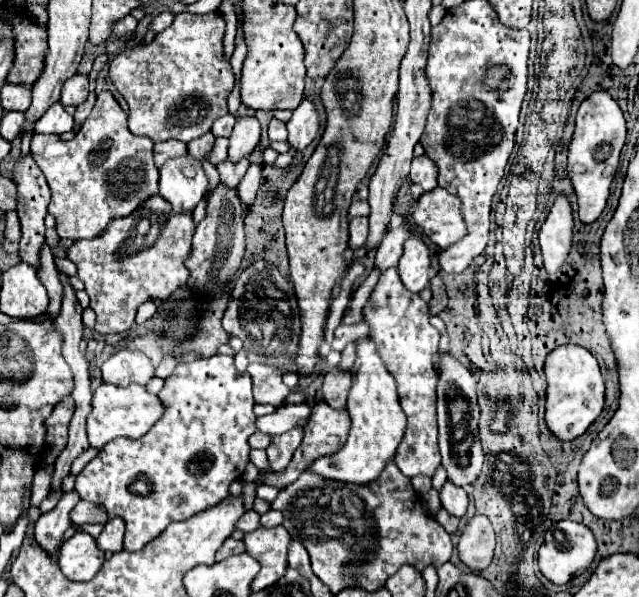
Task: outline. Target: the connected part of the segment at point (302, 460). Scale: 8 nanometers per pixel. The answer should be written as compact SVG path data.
M318 401L312 407L312 415L304 427L304 439L300 443L300 447L294 451L292 461L288 463L288 467L280 473L274 473L270 479L266 479L266 485L276 485L276 487L286 487L290 481L294 481L306 467L310 461L322 457L322 455L330 455L334 453L338 447L342 447L342 443L346 443L348 437L348 429L350 429L350 415L346 409L334 409L330 407L326 401Z

